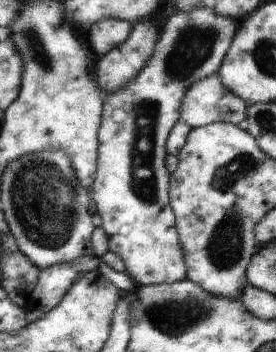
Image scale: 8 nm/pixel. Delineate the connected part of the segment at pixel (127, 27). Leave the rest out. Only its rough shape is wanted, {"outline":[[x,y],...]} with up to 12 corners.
{"outline":[[105,18],[86,33],[89,49],[102,57],[130,37],[129,22]]}

